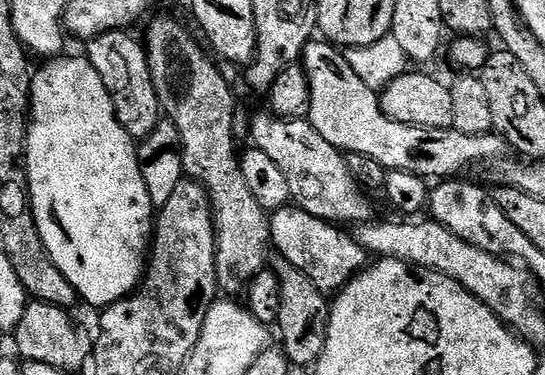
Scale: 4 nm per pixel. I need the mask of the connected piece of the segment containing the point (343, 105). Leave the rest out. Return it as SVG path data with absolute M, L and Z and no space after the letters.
M313 38L309 40L308 45L304 48L304 55L302 57L302 67L306 78L309 82L310 92L310 110L307 114L308 121L314 126L314 130L318 130L318 134L322 134L322 138L326 138L326 142L330 142L330 146L340 149L341 152L347 154L353 152L354 154L366 154L370 158L374 158L374 162L382 162L382 166L394 172L409 172L410 174L418 174L425 178L433 178L432 176L440 176L436 178L456 178L467 170L471 164L484 164L487 160L500 160L504 155L509 155L510 149L504 137L499 134L487 134L482 136L471 136L470 134L459 133L454 127L451 128L419 128L418 126L410 126L402 122L394 122L390 118L386 118L386 114L382 114L380 109L380 98L377 93L370 90L370 86L366 86L366 82L362 82L362 78L358 78L358 74L354 74L354 70L350 70L350 62L347 55L341 49L337 48L335 44L328 43L323 38Z

